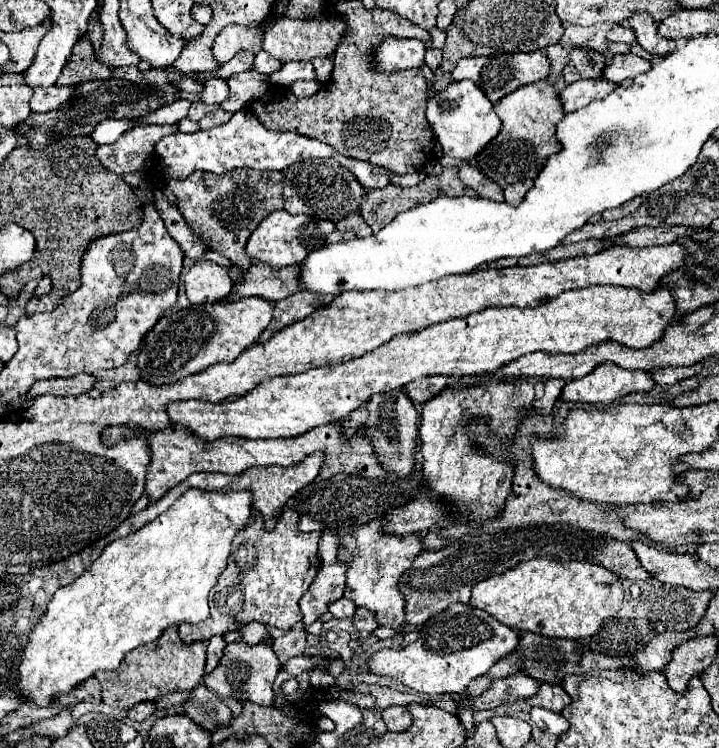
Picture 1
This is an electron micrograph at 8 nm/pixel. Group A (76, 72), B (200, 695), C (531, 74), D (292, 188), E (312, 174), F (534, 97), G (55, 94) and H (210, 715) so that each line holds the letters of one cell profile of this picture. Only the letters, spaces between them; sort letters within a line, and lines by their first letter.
A
B H
C
D E
F
G

